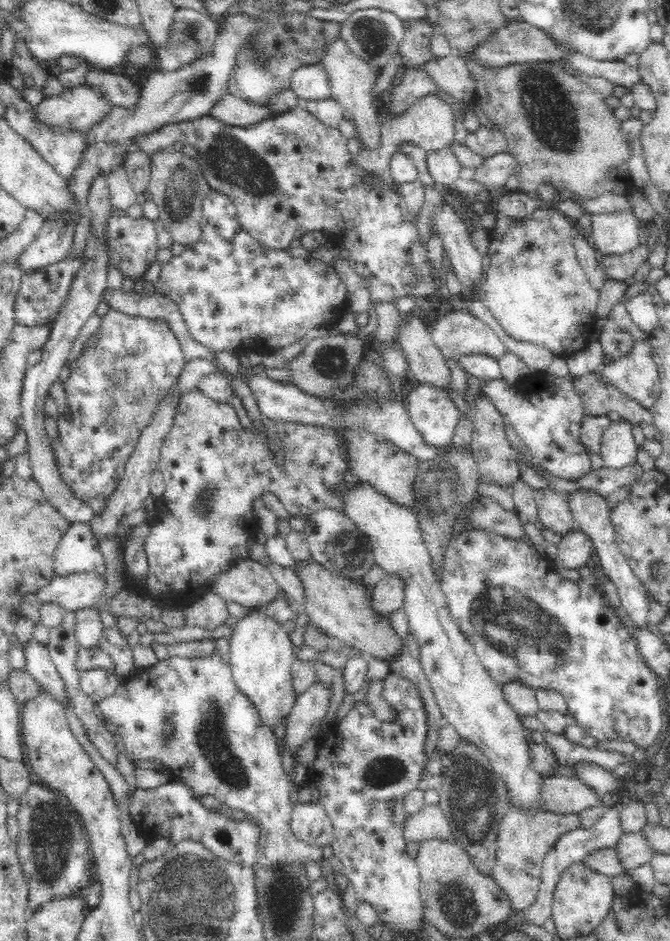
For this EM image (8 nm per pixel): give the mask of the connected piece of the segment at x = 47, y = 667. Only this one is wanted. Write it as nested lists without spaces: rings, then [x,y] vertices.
[[[32,640],[28,647],[24,647],[26,671],[34,677],[46,694],[49,694],[66,711],[73,708],[70,693],[66,690],[64,679],[60,677],[58,669],[47,646]]]

